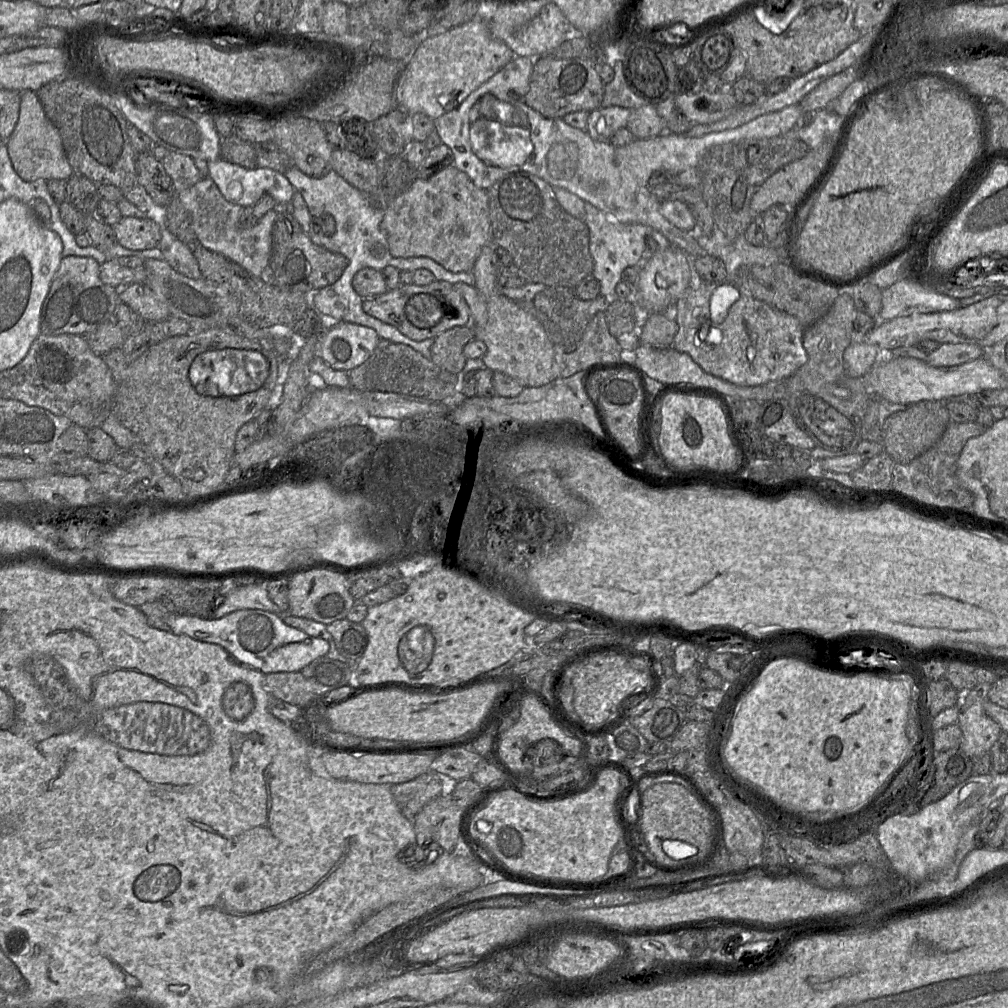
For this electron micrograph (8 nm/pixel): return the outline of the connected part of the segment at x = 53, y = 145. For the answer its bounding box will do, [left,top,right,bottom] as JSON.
[6,91,73,181]

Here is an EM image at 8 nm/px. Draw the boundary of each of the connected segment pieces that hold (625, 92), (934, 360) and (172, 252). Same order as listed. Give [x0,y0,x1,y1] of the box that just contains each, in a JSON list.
[[600,58,648,110],[924,343,986,368],[158,225,201,278]]

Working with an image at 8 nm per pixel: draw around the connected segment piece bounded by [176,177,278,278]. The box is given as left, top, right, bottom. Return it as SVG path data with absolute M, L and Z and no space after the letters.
M203 177L193 186L178 192L176 197L192 217L196 242L240 265L252 277L261 277L271 260L272 227L278 208L269 210L254 226L242 228L239 219L244 207L228 202L209 177Z

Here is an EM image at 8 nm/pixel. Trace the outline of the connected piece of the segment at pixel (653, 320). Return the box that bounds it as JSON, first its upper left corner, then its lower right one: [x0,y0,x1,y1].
[640,312,678,348]

